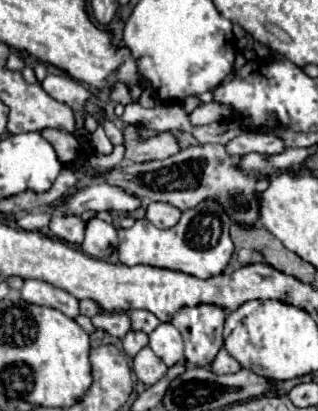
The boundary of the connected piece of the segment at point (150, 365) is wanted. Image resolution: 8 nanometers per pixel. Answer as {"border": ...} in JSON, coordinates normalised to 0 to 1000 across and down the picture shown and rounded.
{"border":[[[447,847],[421,871],[421,905],[440,929],[478,939],[522,915],[528,891],[516,891],[516,881],[472,847]]]}

